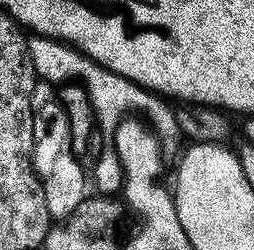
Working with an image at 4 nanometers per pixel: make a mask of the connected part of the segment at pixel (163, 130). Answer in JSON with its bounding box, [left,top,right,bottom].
[28,35,182,145]

